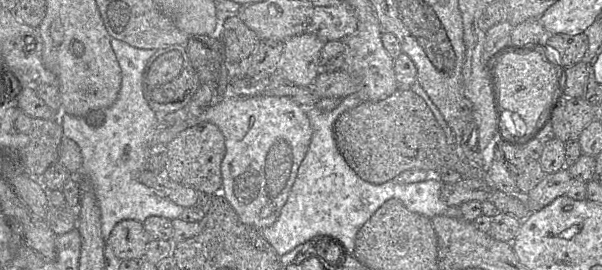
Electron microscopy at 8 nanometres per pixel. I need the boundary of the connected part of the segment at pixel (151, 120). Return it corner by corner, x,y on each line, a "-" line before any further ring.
111,38
110,44
121,70
121,84
116,101
105,110
102,125
94,128
86,123
84,117
64,112
59,115
63,137
73,140
80,148
82,166
79,177
86,177
93,186
105,240
120,221
136,220
142,223
150,216
179,219
184,210
184,207
138,181
139,172
147,167
152,135
159,129
159,117
149,107
142,86
145,66
155,50
135,48
114,38

